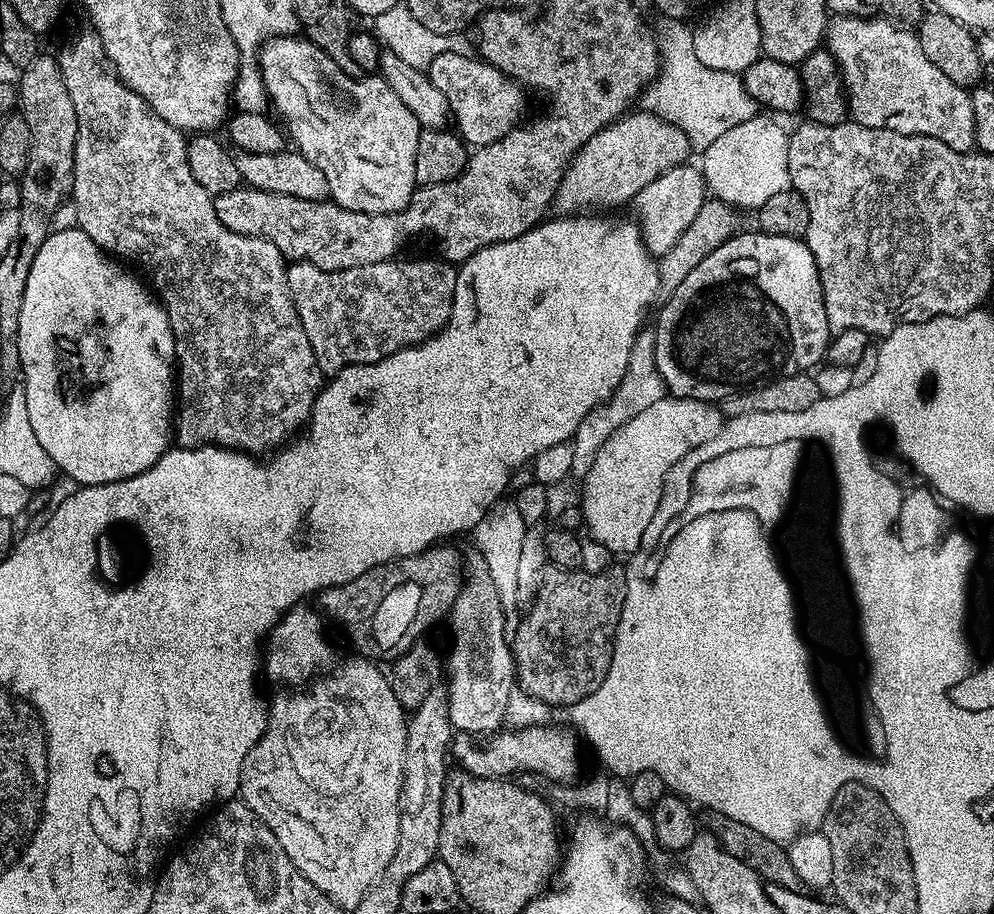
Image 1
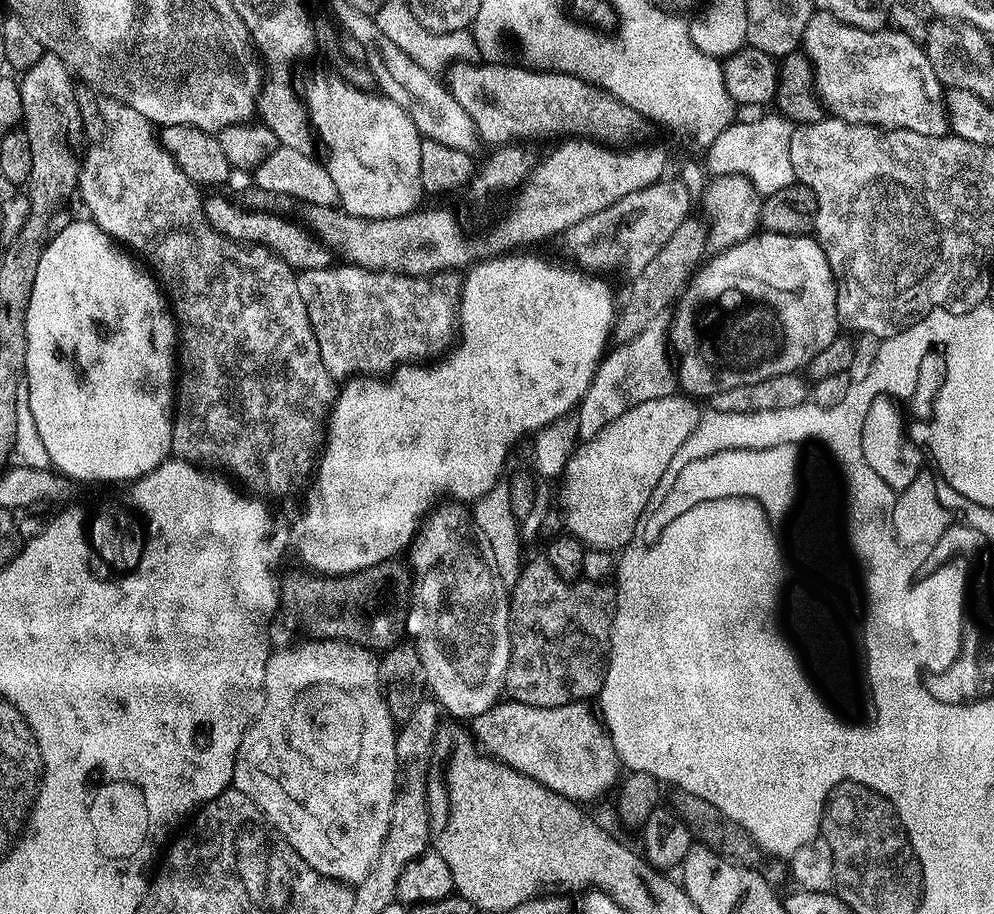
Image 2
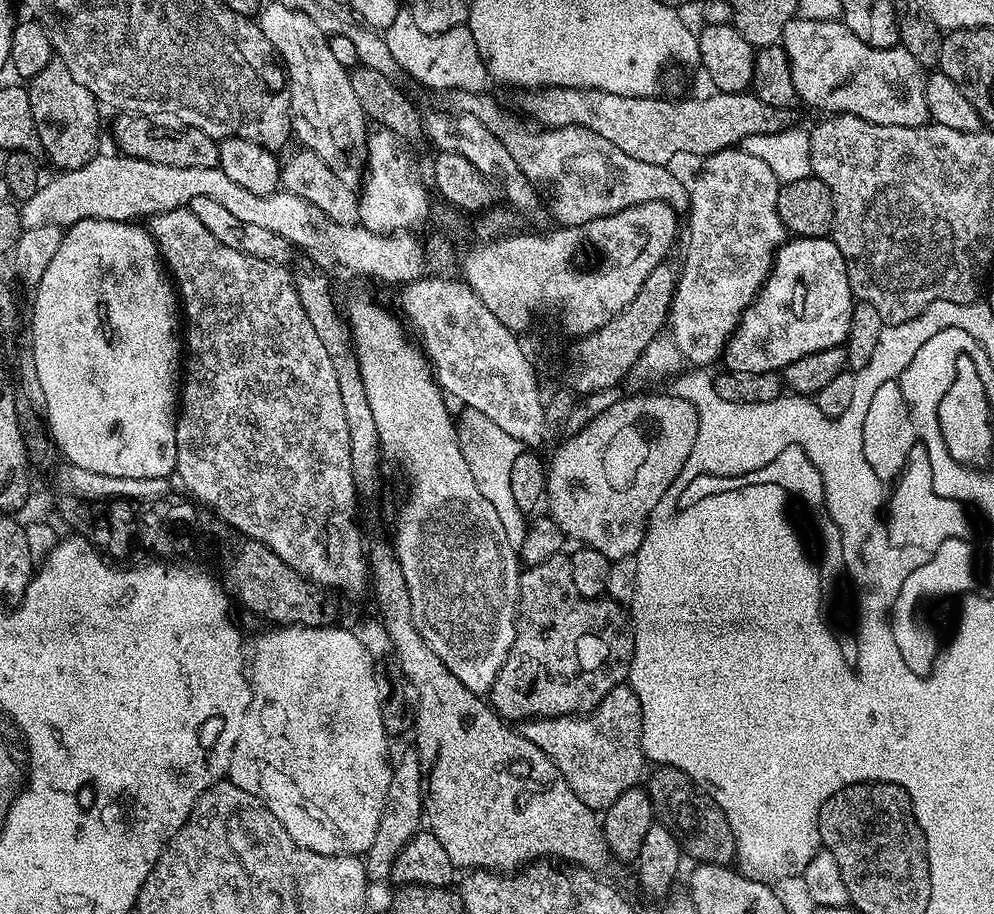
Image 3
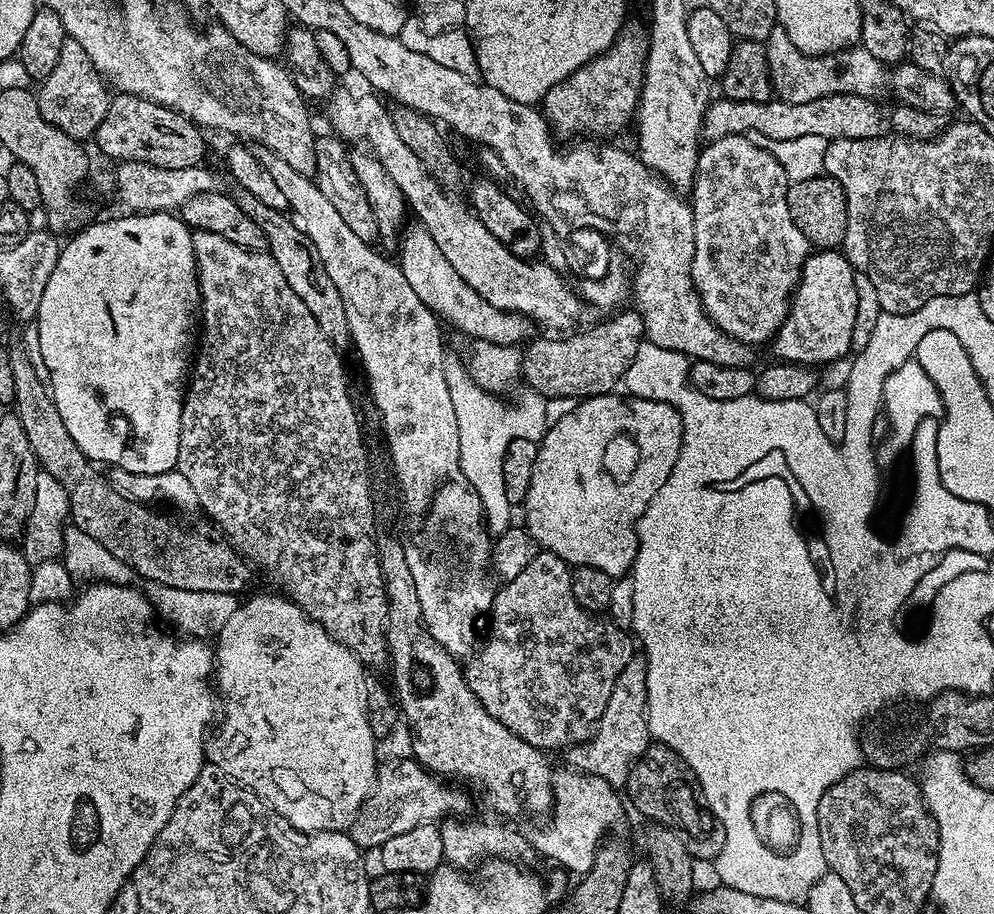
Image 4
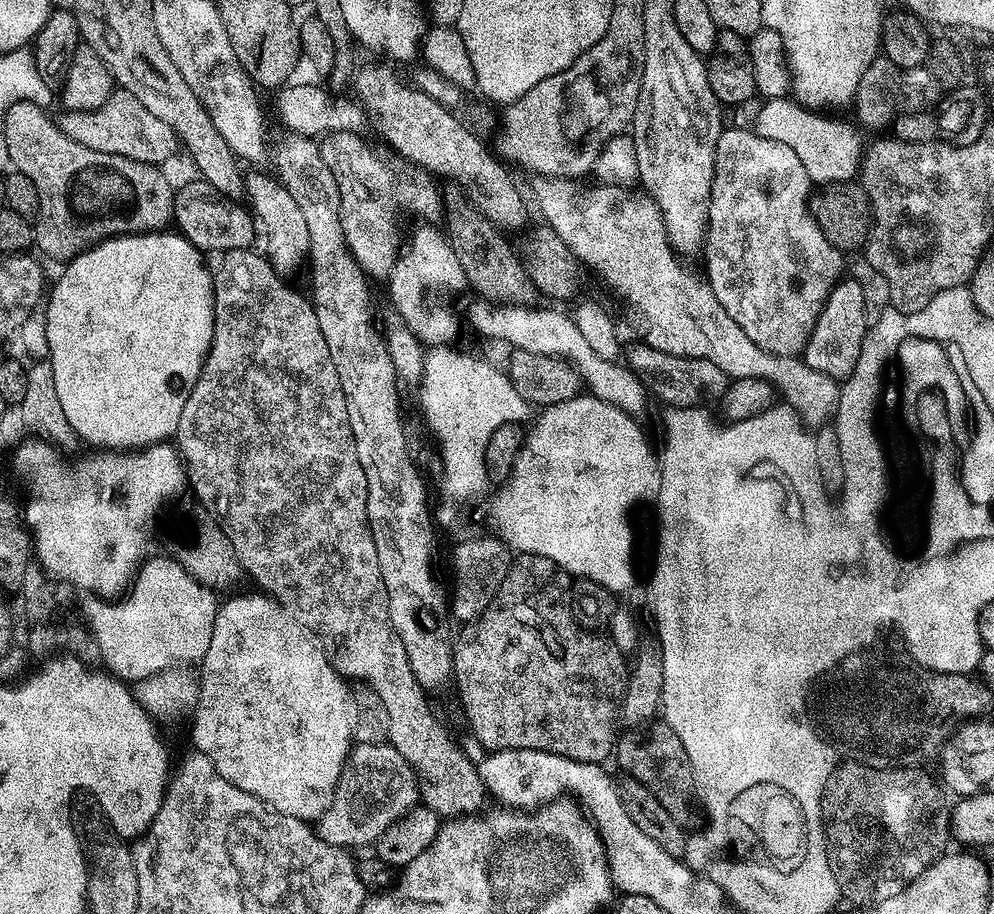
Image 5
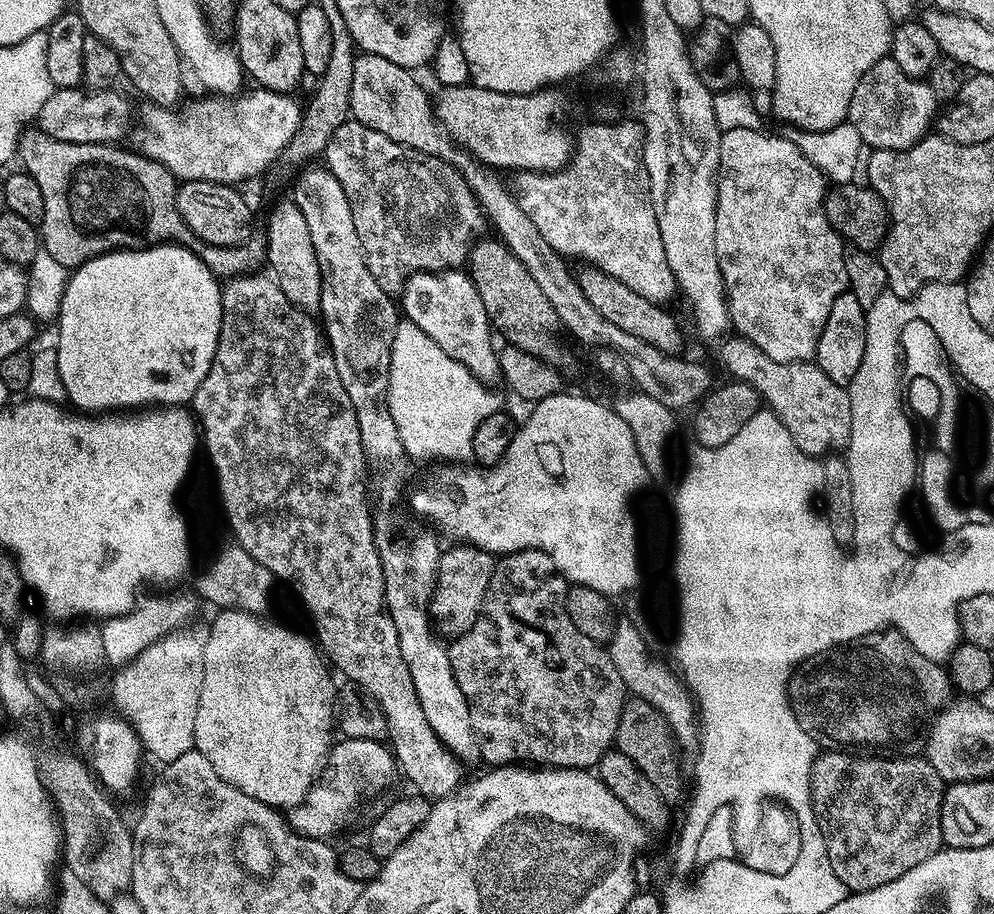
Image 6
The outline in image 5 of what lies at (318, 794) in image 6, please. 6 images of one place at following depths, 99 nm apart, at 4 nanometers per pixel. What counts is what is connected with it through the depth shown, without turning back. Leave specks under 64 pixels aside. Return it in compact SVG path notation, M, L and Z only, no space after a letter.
M356 744L340 776L331 806L319 818L318 831L323 840L339 848L357 850L367 844L369 847L417 804L418 775L392 744Z

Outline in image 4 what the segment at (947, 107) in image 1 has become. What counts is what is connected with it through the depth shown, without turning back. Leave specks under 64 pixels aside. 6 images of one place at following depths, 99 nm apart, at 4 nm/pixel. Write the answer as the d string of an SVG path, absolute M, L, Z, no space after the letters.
M777 27L770 30L767 40L763 41L766 50L766 66L770 66L772 91L787 104L794 102L814 102L814 98L826 98L830 94L858 94L869 98L880 98L890 84L890 72L886 65L870 50L853 46L841 48L839 52L829 52L822 56L809 56L798 50L790 42L790 34Z

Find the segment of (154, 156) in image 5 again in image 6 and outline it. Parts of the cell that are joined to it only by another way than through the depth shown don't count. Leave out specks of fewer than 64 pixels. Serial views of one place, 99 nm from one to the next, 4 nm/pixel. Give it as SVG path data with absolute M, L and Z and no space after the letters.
M83 87L55 89L50 98L46 98L35 123L58 142L115 145L123 141L120 139L132 124L132 108L122 93L112 91L85 90Z

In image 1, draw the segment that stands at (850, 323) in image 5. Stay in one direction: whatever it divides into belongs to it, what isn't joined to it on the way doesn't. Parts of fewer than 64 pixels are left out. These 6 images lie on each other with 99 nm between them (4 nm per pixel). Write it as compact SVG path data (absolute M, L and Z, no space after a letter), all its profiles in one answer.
M759 230L743 232L731 236L726 243L718 246L718 250L714 250L714 254L706 254L706 258L702 258L702 262L698 262L698 266L694 266L694 270L690 270L686 282L682 286L678 286L678 290L674 290L665 299L668 301L665 302L664 309L661 310L660 317L656 320L654 331L656 334L658 374L662 374L664 387L673 396L719 402L730 394L742 392L745 388L754 388L758 384L766 384L769 380L777 380L780 376L793 376L799 372L808 372L815 369L825 359L830 329L826 318L820 271L814 262L814 254L808 249L807 243L795 236L771 236Z

